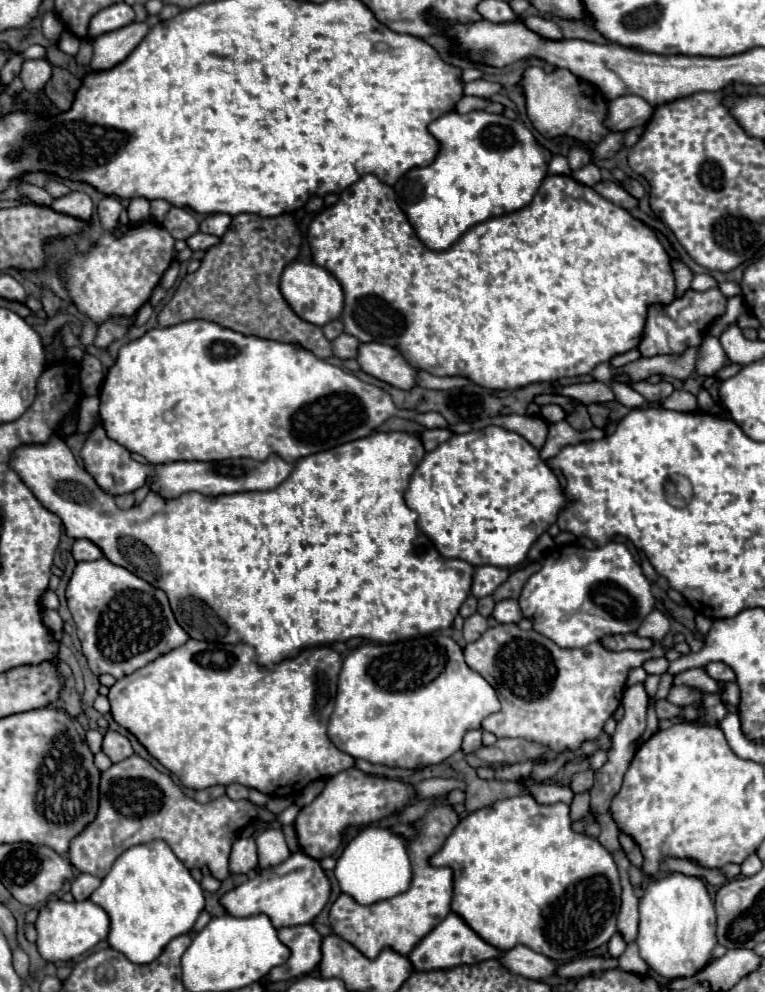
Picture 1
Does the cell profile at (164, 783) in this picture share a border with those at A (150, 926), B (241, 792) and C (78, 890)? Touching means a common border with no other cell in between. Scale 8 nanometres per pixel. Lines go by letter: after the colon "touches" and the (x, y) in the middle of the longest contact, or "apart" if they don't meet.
A: touches (147, 843)
B: touches (234, 799)
C: touches (91, 874)

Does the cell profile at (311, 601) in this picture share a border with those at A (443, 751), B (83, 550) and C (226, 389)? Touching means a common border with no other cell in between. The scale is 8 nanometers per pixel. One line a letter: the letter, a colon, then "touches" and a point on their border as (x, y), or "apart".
A: touches (405, 638)
B: touches (93, 543)
C: touches (335, 446)

